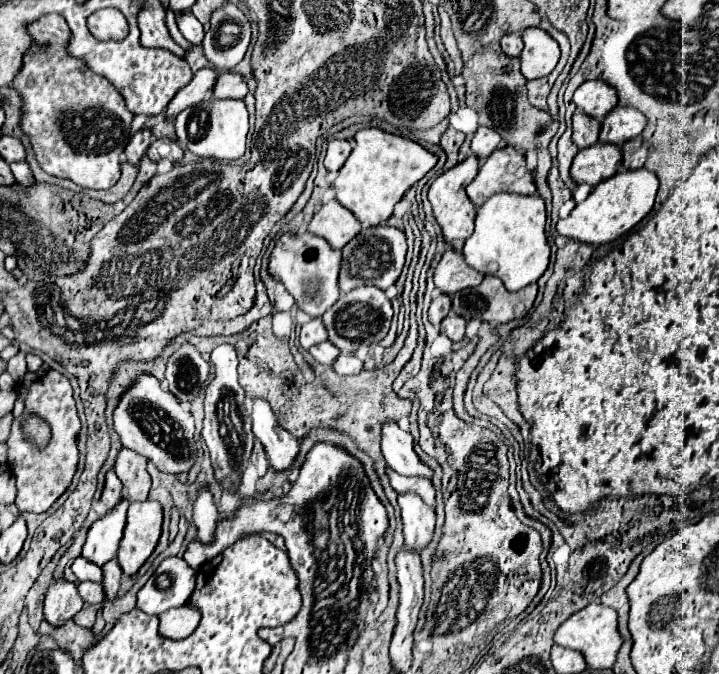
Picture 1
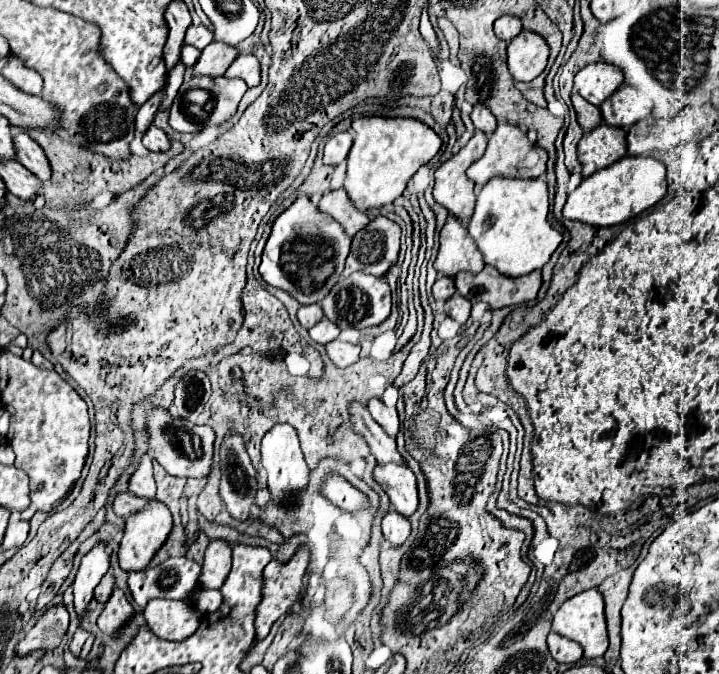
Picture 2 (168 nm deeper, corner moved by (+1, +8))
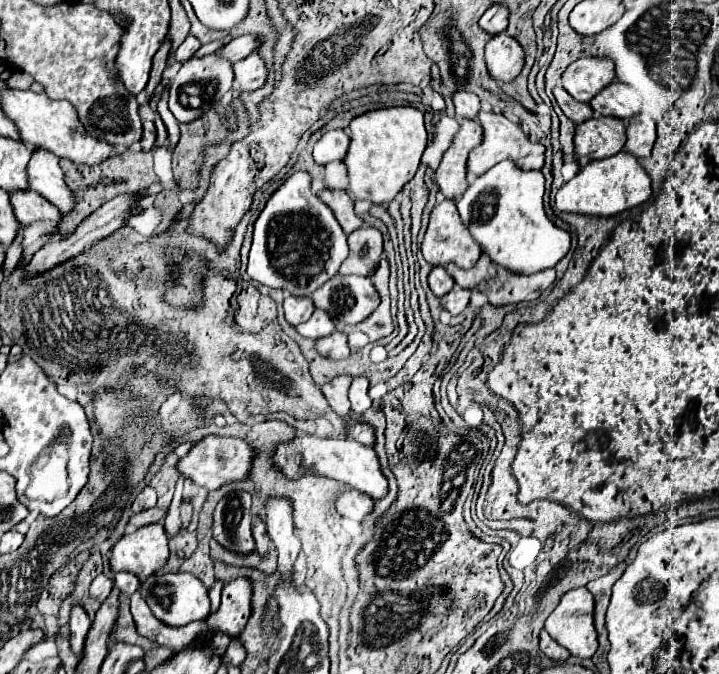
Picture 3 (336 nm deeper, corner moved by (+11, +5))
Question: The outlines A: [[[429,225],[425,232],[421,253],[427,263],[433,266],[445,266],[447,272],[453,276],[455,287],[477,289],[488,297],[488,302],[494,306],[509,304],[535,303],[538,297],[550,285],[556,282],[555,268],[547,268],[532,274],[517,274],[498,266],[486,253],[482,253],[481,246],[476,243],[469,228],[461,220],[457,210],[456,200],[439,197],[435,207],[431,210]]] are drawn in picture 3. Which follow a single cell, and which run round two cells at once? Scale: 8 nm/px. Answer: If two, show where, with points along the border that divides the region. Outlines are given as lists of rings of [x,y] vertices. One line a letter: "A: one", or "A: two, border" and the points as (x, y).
A: two, border (482, 253), (470, 268), (463, 268), (452, 262), (445, 266)

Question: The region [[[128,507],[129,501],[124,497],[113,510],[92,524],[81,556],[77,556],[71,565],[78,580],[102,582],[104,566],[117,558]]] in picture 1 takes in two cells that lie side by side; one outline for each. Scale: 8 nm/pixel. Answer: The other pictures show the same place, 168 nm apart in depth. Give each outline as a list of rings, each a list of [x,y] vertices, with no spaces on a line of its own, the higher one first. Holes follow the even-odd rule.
[[[124,497],[113,510],[104,517],[99,517],[87,532],[87,539],[82,550],[82,558],[92,562],[100,569],[112,558],[117,558],[123,530],[126,525],[129,501]]]
[[[77,556],[76,559],[72,562],[73,574],[76,575],[76,578],[80,581],[92,581],[92,582],[102,582],[103,569],[98,568],[92,562],[88,562],[85,558]]]

